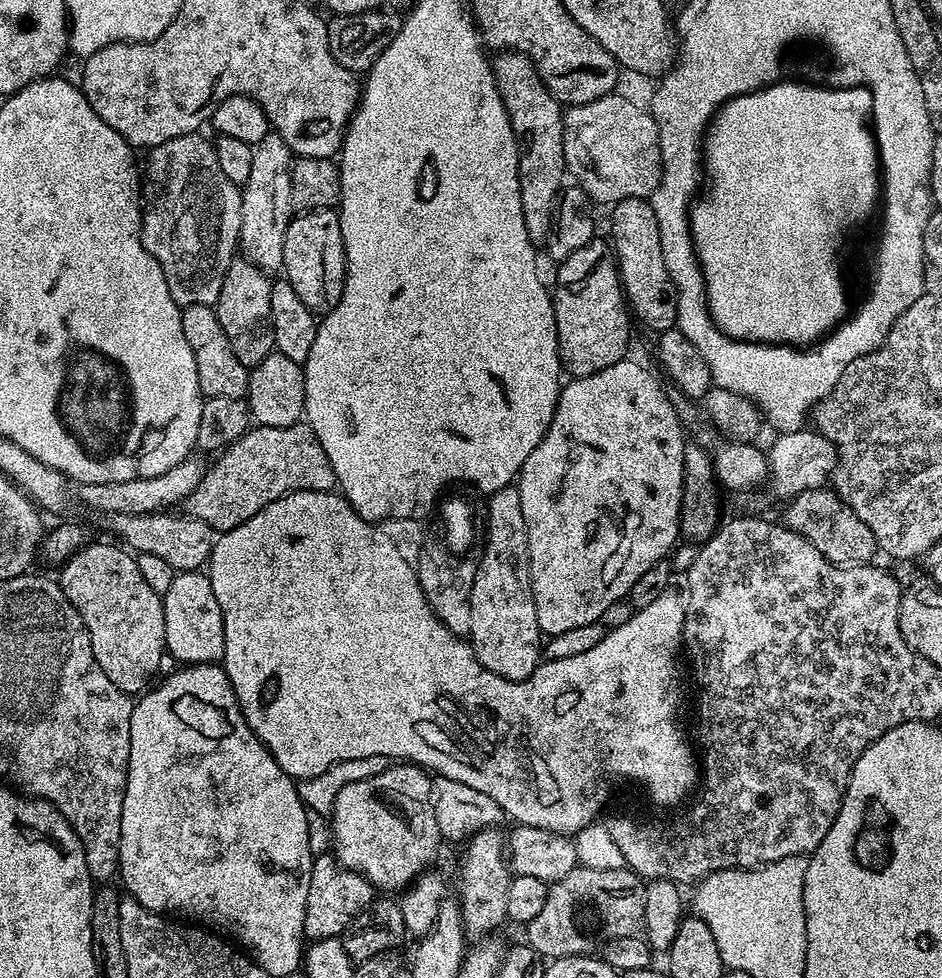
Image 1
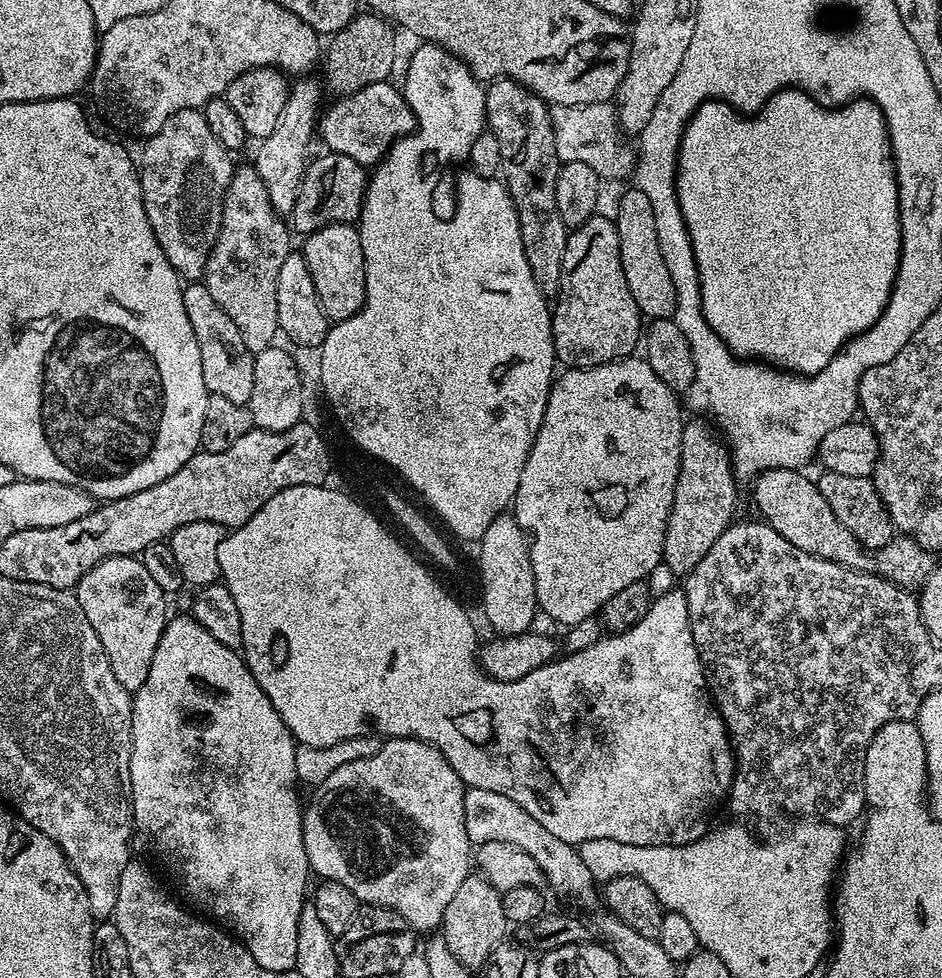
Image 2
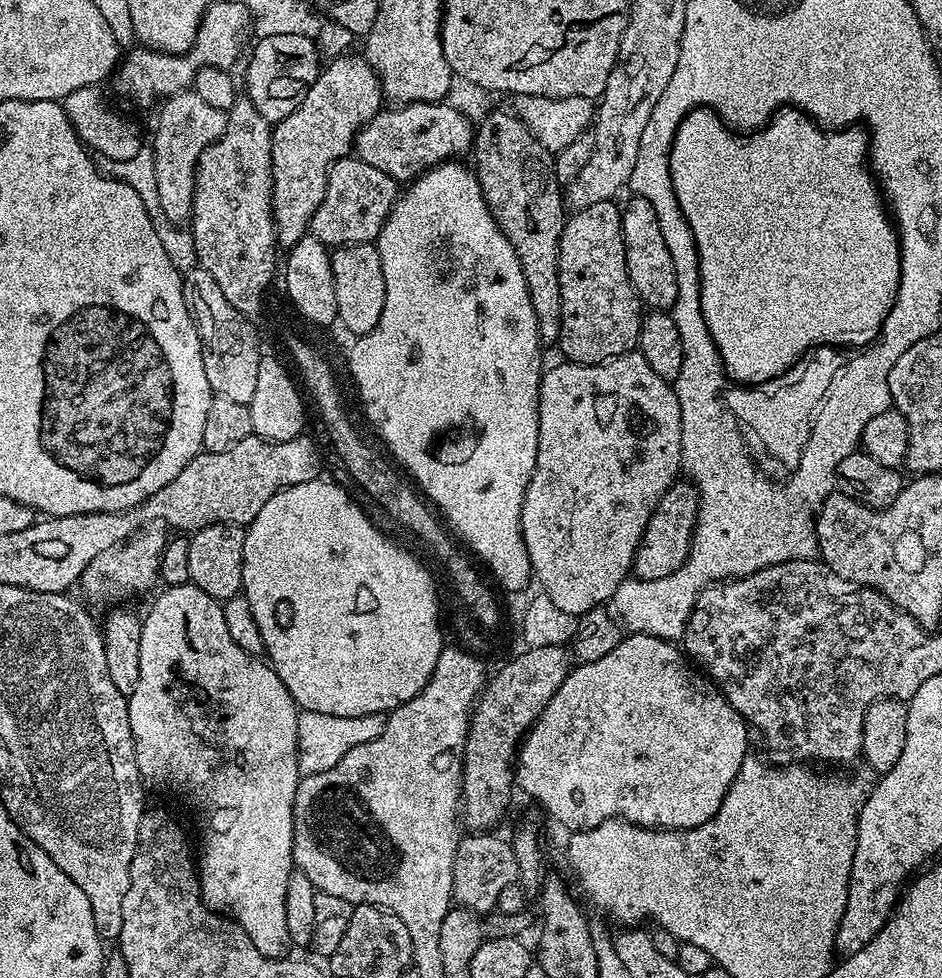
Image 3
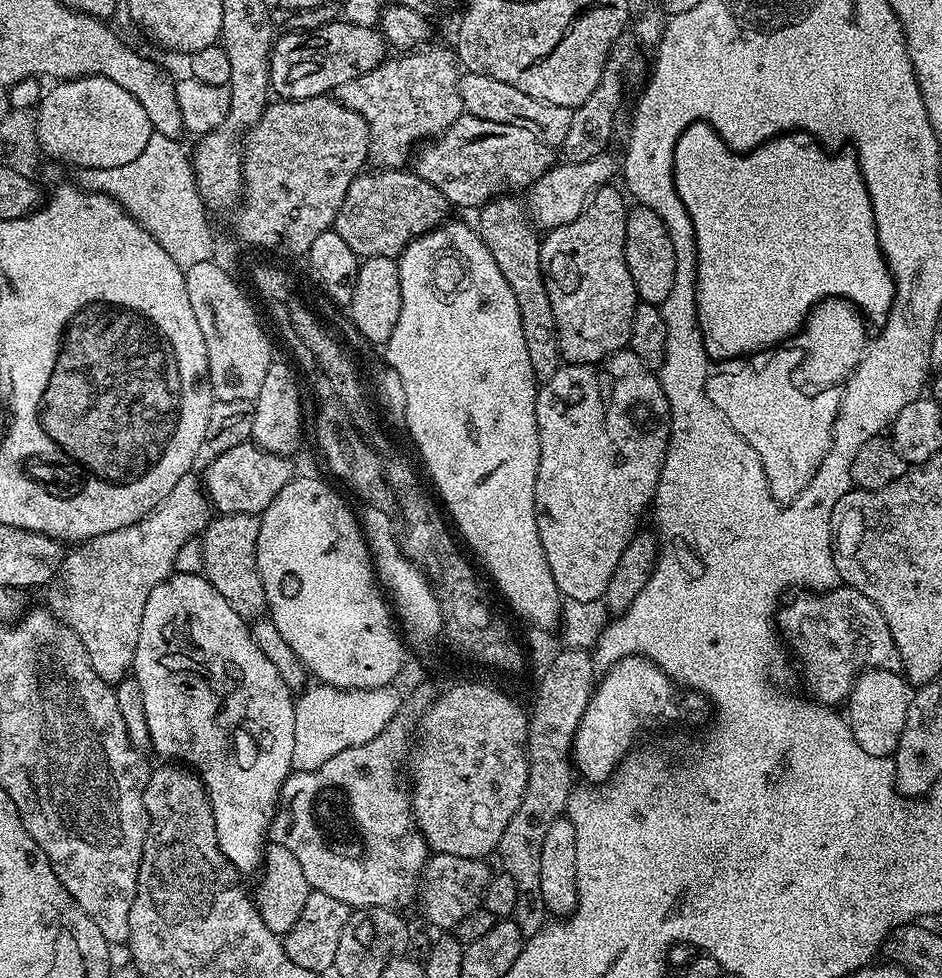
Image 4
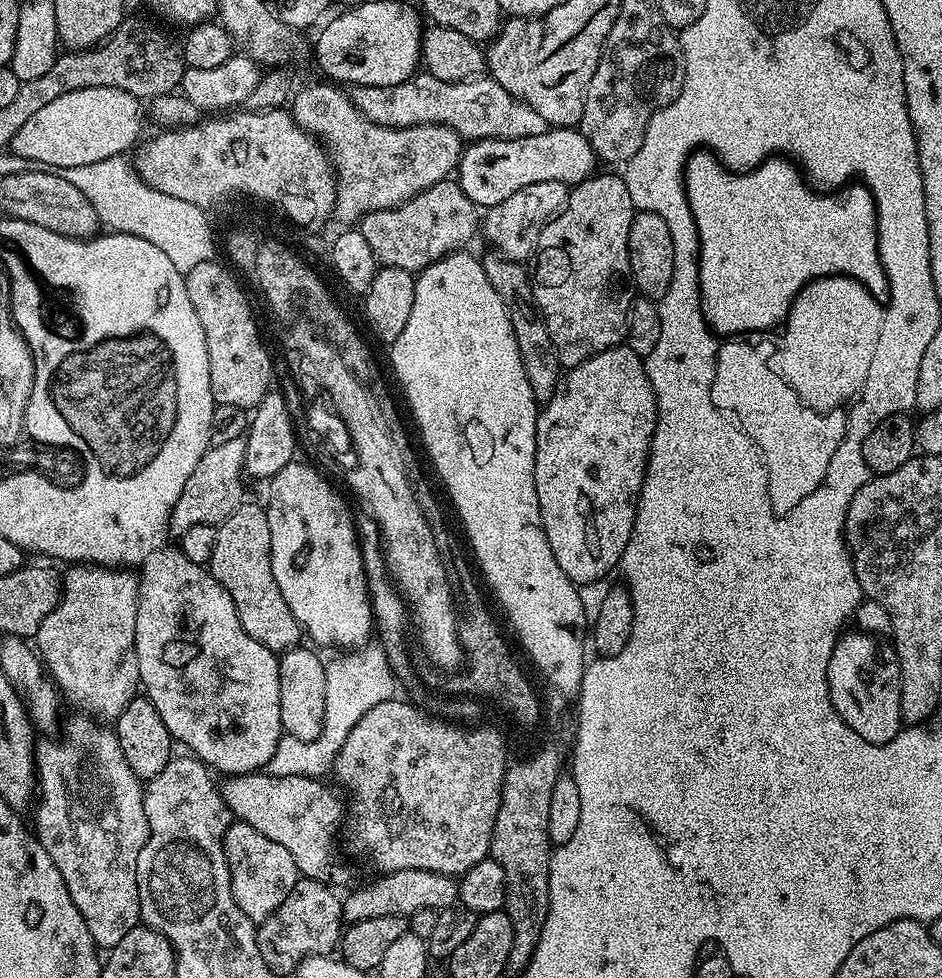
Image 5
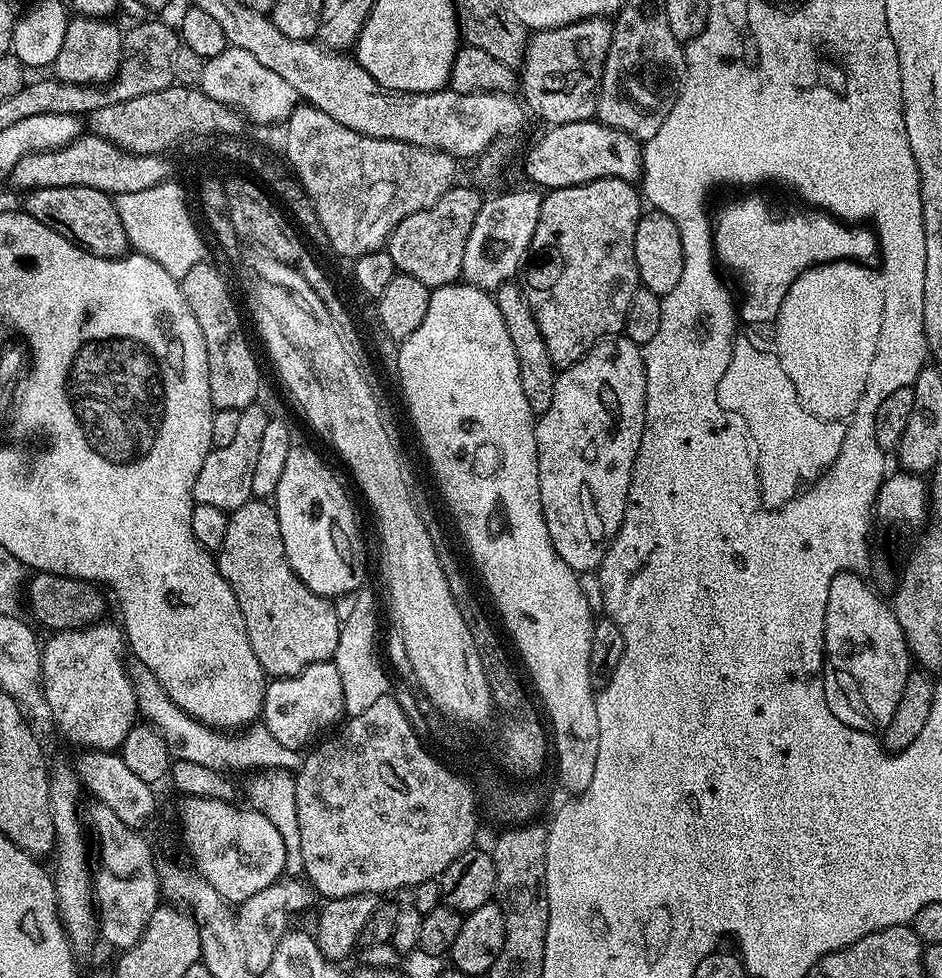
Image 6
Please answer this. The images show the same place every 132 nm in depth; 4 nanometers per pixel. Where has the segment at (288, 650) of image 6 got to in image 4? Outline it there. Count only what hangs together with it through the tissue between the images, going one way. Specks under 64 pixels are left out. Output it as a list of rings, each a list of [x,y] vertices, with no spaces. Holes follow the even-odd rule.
[[[220,514],[209,519],[200,540],[204,563],[202,575],[212,583],[214,590],[218,590],[218,594],[222,594],[222,598],[226,598],[226,602],[230,602],[230,606],[234,606],[238,615],[249,622],[263,617],[268,607],[256,557],[259,529],[259,515]]]

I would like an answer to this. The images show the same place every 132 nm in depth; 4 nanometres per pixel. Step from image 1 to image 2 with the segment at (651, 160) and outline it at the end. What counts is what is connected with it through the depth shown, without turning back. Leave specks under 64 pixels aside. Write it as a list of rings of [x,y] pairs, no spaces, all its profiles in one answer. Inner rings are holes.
[[[611,103],[579,104],[562,106],[553,104],[550,108],[552,125],[556,131],[556,149],[561,164],[584,162],[600,176],[601,181],[624,180],[633,175],[637,153],[628,149],[625,133],[620,126],[619,115]]]

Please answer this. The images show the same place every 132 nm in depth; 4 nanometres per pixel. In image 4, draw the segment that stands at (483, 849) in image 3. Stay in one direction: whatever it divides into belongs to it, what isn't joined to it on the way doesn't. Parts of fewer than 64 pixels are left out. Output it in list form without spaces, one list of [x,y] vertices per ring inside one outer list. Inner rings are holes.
[[[438,852],[429,855],[428,861],[424,864],[424,870],[420,874],[418,885],[418,904],[420,900],[420,912],[438,930],[455,930],[467,915],[479,909],[484,902],[484,891],[492,881],[493,869],[488,869],[489,861],[484,858],[458,858],[458,854],[446,854]]]

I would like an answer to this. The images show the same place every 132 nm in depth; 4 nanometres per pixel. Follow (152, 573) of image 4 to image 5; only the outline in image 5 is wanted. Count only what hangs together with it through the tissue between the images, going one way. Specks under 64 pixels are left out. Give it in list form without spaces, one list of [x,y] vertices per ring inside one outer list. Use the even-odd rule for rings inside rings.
[[[244,436],[208,447],[206,454],[202,454],[198,466],[194,466],[194,470],[190,473],[186,486],[182,486],[182,494],[178,498],[178,502],[174,502],[172,517],[168,520],[168,527],[173,537],[178,538],[186,530],[190,530],[190,526],[199,524],[218,526],[223,520],[230,518],[230,514],[234,514],[238,505],[245,503],[245,458],[246,439]],[[74,564],[67,569],[69,572],[63,573],[60,598],[53,610],[46,618],[42,619],[42,624],[38,627],[34,637],[34,648],[38,653],[51,683],[62,693],[63,699],[68,699],[70,703],[77,704],[81,713],[87,714],[100,722],[115,722],[120,717],[122,710],[141,691],[140,671],[138,670],[138,654],[136,653],[136,619],[138,618],[138,598],[140,597],[140,582],[137,573],[123,568],[105,568],[99,564]]]

